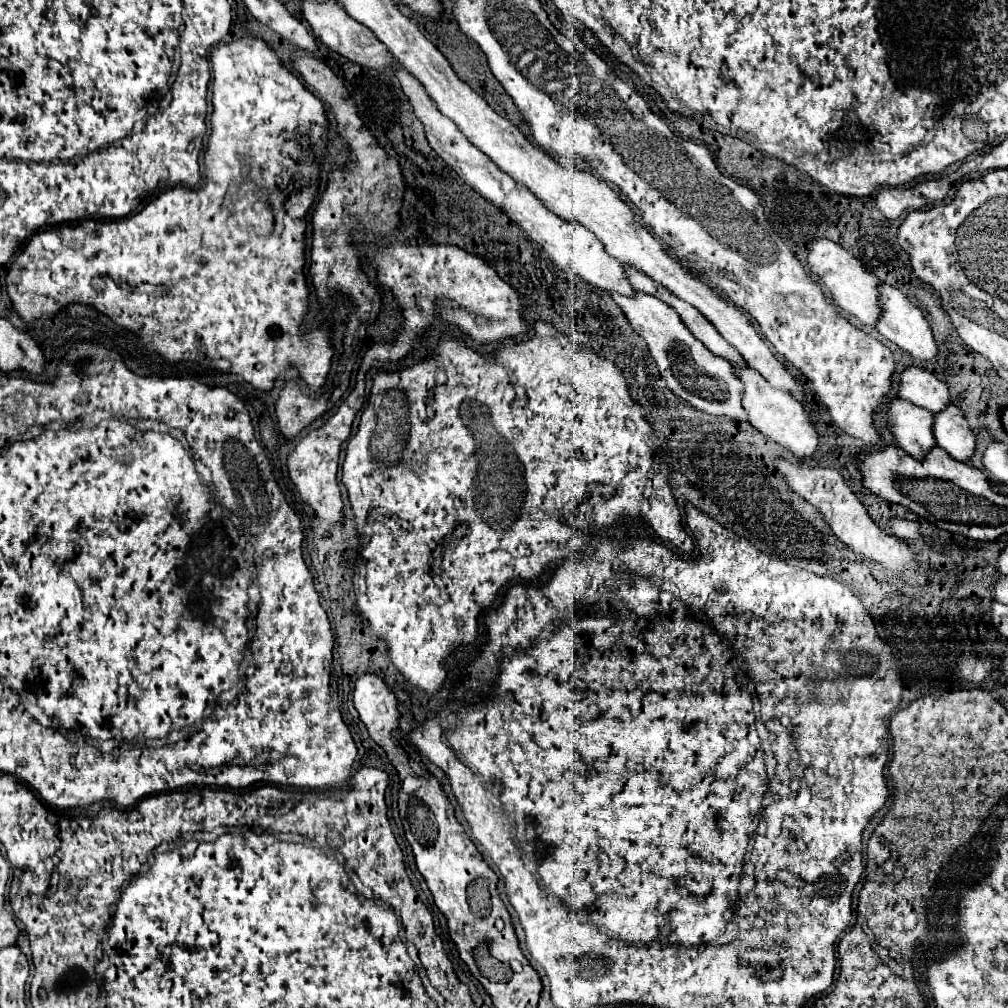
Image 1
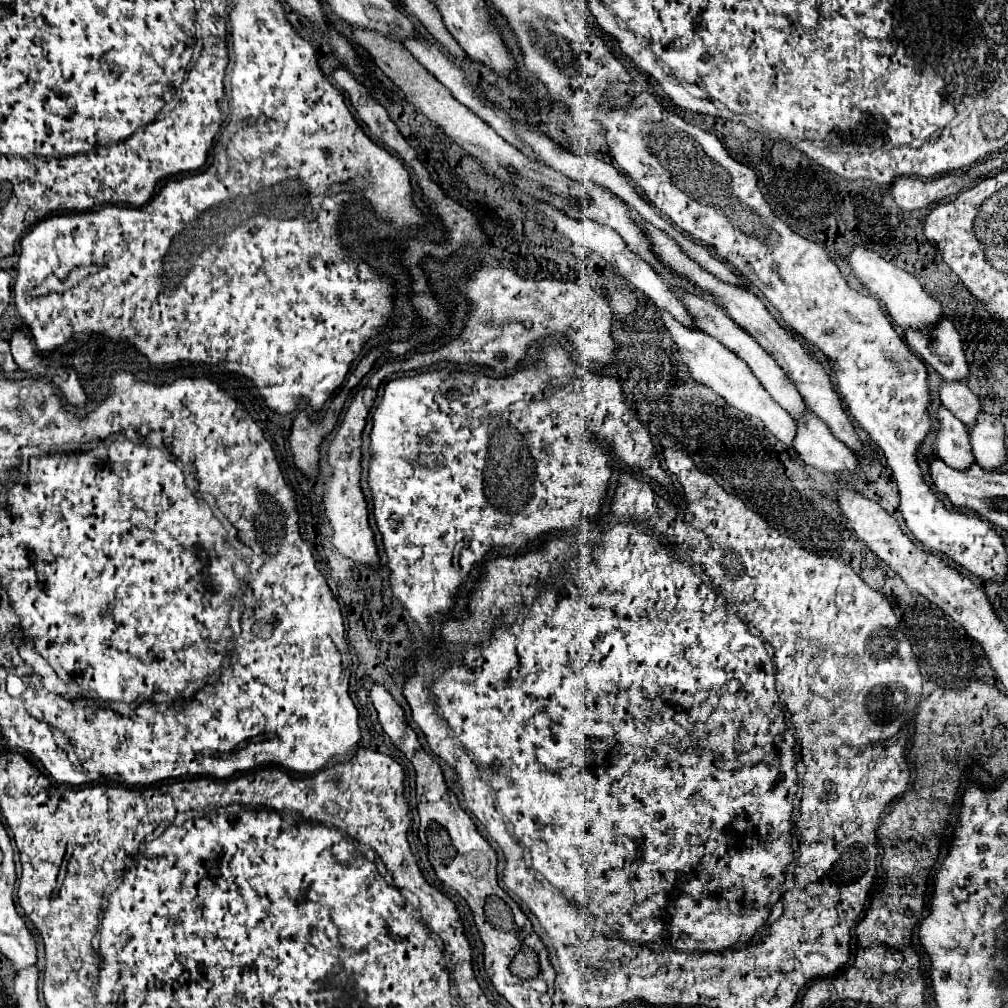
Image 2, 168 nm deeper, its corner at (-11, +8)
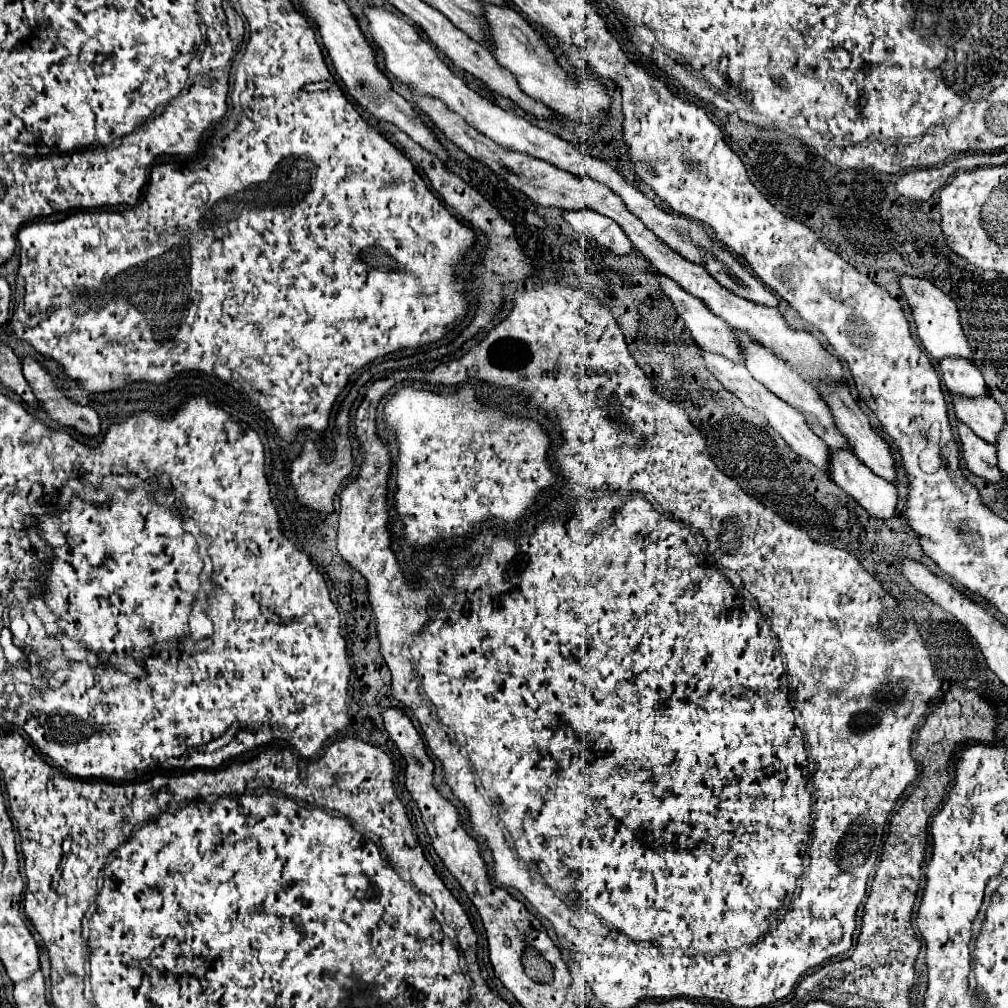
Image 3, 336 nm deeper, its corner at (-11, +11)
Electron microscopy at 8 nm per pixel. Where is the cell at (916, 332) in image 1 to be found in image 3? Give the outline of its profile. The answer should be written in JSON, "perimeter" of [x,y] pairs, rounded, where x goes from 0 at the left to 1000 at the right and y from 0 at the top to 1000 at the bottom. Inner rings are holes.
{"perimeter":[[[938,356],[934,358],[936,378],[945,394],[977,394],[981,392],[973,368],[963,358]]]}

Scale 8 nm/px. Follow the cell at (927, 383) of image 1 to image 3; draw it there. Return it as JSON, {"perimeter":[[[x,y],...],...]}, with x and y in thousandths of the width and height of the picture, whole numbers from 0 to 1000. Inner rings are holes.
{"perimeter":[[[973,394],[969,398],[947,398],[947,412],[951,418],[955,418],[969,434],[973,434],[979,439],[989,439],[989,434],[993,426],[997,424],[999,416],[995,406],[987,400],[987,396]]]}

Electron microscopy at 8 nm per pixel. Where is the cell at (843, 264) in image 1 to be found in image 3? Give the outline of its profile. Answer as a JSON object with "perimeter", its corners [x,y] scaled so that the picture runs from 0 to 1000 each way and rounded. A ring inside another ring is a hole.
{"perimeter":[[[894,275],[894,287],[898,291],[902,305],[906,307],[910,332],[912,332],[918,348],[922,352],[926,352],[926,356],[930,356],[930,358],[934,358],[938,354],[957,354],[963,358],[965,348],[955,332],[955,326],[951,320],[951,309],[949,309],[949,303],[945,301],[945,297],[939,295],[926,281],[918,279],[918,277],[908,277],[908,275]]]}

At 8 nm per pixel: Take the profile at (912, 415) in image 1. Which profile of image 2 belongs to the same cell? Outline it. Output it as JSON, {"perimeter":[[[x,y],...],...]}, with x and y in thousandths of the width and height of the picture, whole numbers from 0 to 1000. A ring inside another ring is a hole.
{"perimeter":[[[932,403],[930,409],[932,427],[928,431],[928,450],[939,462],[947,466],[957,466],[965,456],[961,448],[961,435],[957,431],[957,421],[949,417],[938,403]]]}

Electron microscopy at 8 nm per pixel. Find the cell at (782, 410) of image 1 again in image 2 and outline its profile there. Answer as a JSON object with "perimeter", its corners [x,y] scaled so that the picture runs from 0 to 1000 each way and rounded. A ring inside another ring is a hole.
{"perimeter":[[[799,407],[795,415],[789,415],[791,433],[787,444],[807,464],[820,470],[842,470],[850,466],[850,454],[834,437],[826,433],[818,419],[814,419],[805,407]]]}

